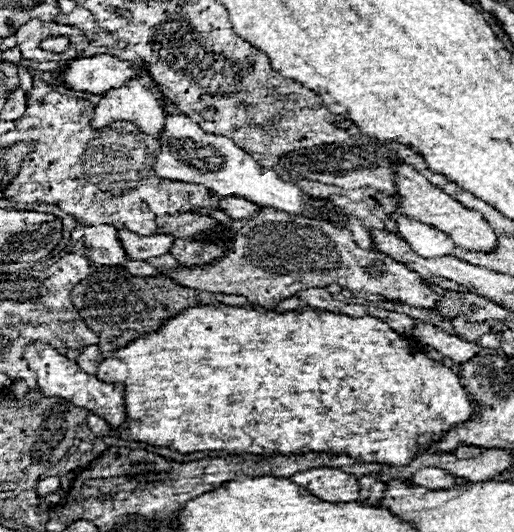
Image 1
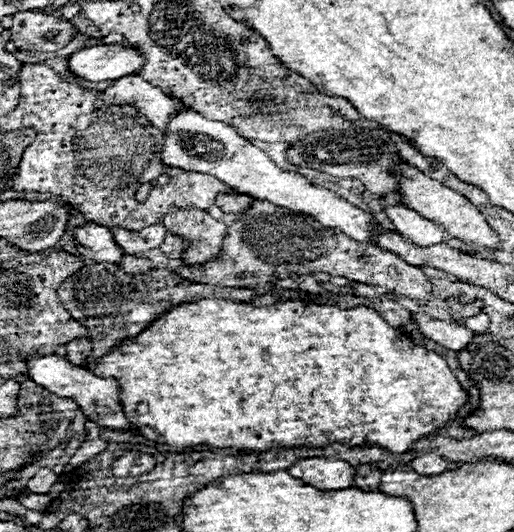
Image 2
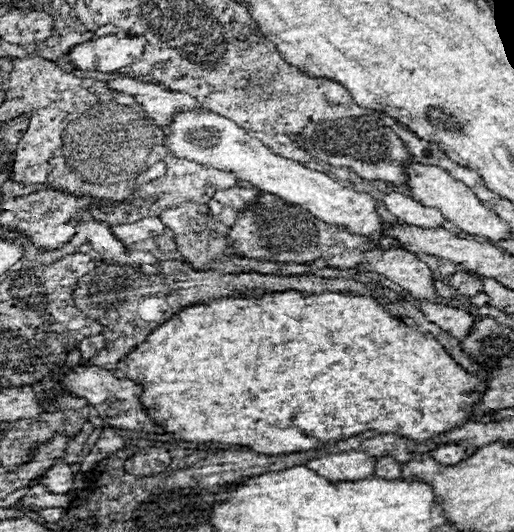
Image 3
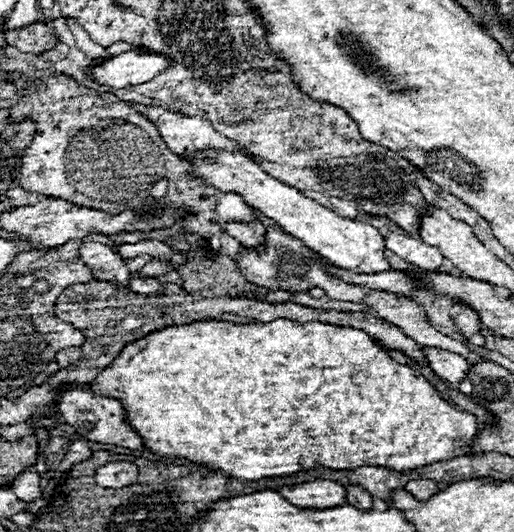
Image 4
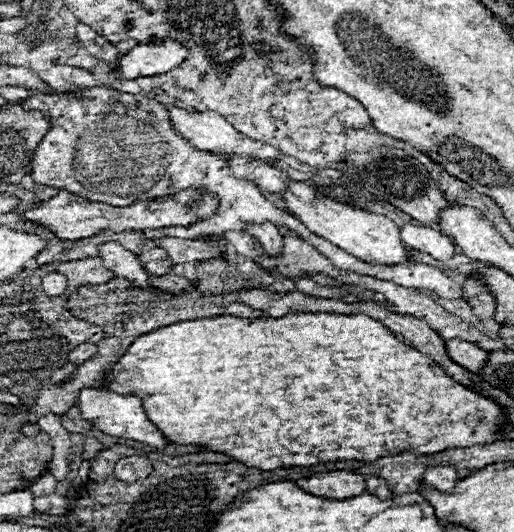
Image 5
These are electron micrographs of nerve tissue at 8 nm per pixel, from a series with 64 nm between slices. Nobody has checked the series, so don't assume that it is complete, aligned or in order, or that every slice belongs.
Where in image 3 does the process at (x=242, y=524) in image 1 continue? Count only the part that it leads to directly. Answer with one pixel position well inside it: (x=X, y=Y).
(x=280, y=520)

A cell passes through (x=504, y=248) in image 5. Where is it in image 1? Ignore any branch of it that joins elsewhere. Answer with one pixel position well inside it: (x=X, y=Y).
(x=420, y=200)

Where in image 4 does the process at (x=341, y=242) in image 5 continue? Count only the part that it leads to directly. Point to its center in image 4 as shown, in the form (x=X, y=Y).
(x=359, y=248)

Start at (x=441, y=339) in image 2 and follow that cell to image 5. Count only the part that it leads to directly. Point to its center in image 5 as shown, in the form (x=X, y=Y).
(x=473, y=359)

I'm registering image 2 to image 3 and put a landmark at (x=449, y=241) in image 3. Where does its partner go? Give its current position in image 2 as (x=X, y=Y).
(x=452, y=255)

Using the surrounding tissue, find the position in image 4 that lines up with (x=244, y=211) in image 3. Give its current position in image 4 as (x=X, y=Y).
(x=244, y=238)

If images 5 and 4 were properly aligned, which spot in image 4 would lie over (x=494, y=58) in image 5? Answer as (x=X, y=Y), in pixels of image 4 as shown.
(x=487, y=71)

